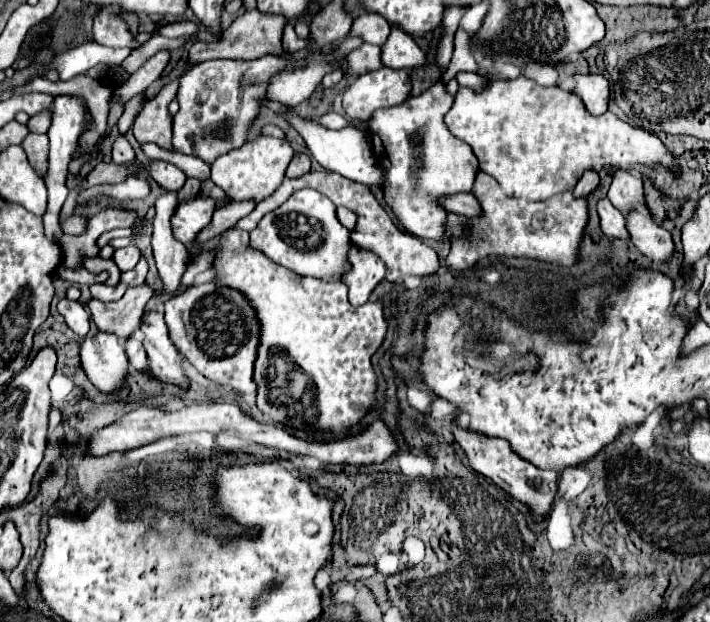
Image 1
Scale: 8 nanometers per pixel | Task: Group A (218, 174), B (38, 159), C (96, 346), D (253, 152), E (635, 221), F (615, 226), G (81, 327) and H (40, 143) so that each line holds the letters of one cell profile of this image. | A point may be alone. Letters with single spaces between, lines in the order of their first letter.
A D
B H
C
E
F
G

